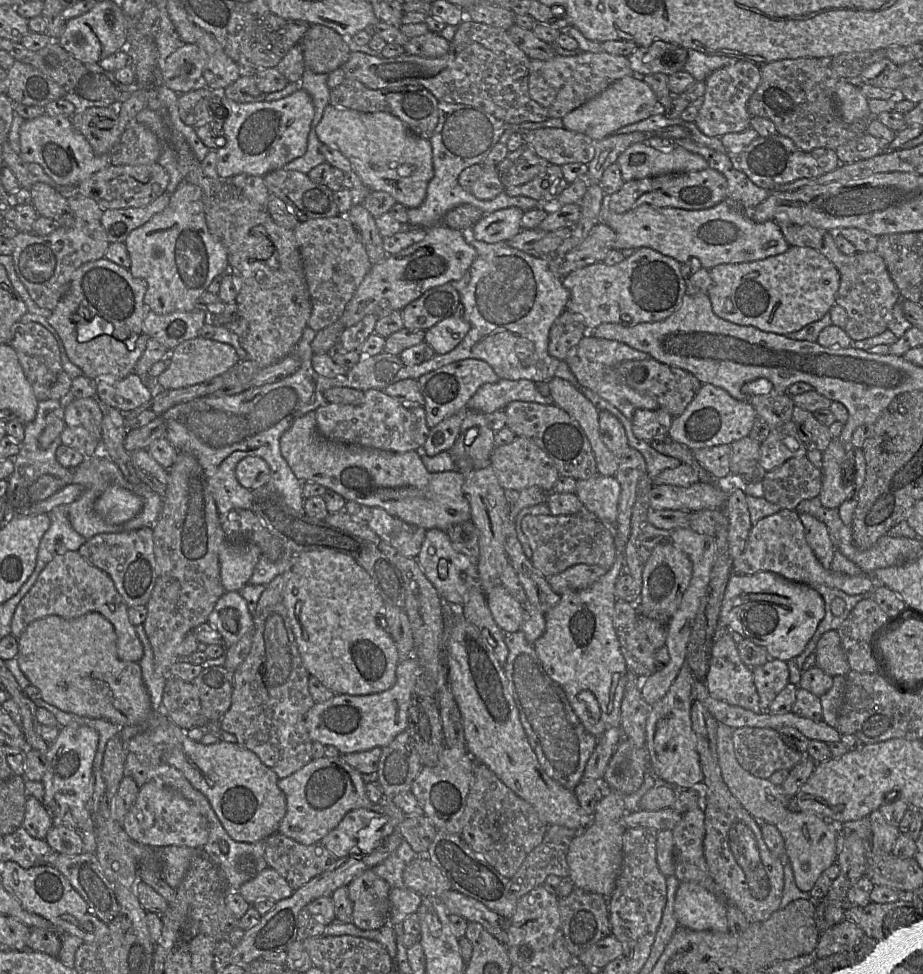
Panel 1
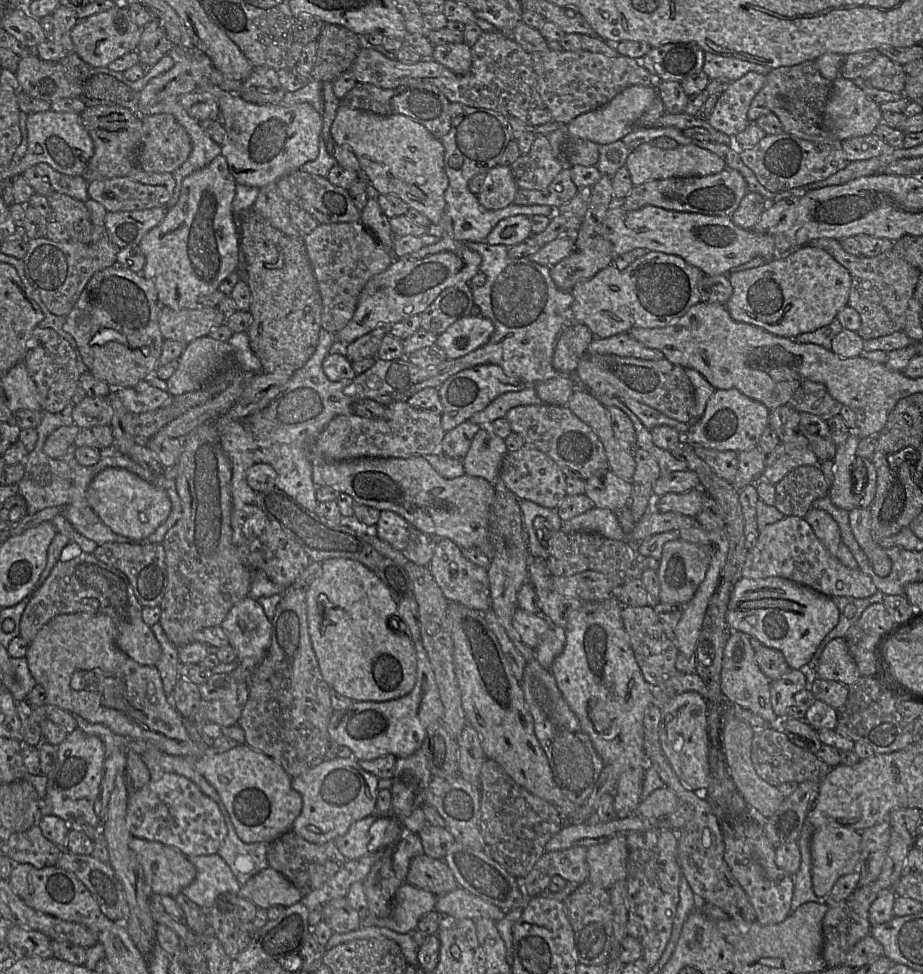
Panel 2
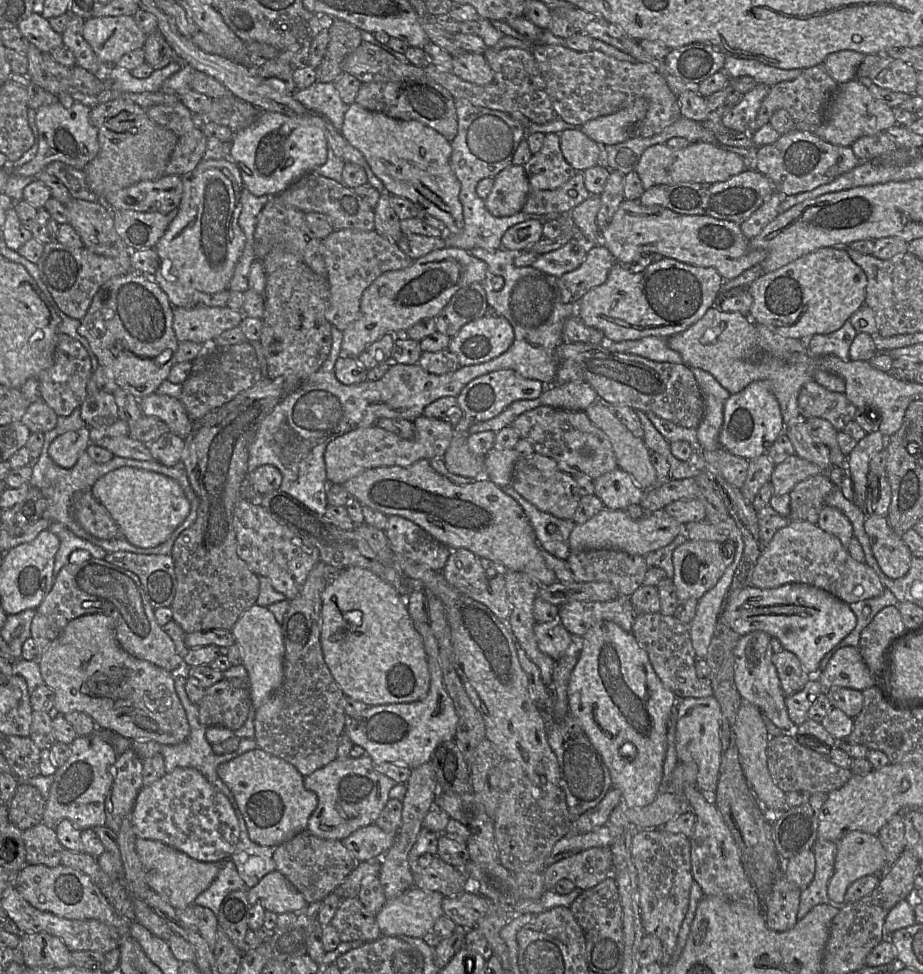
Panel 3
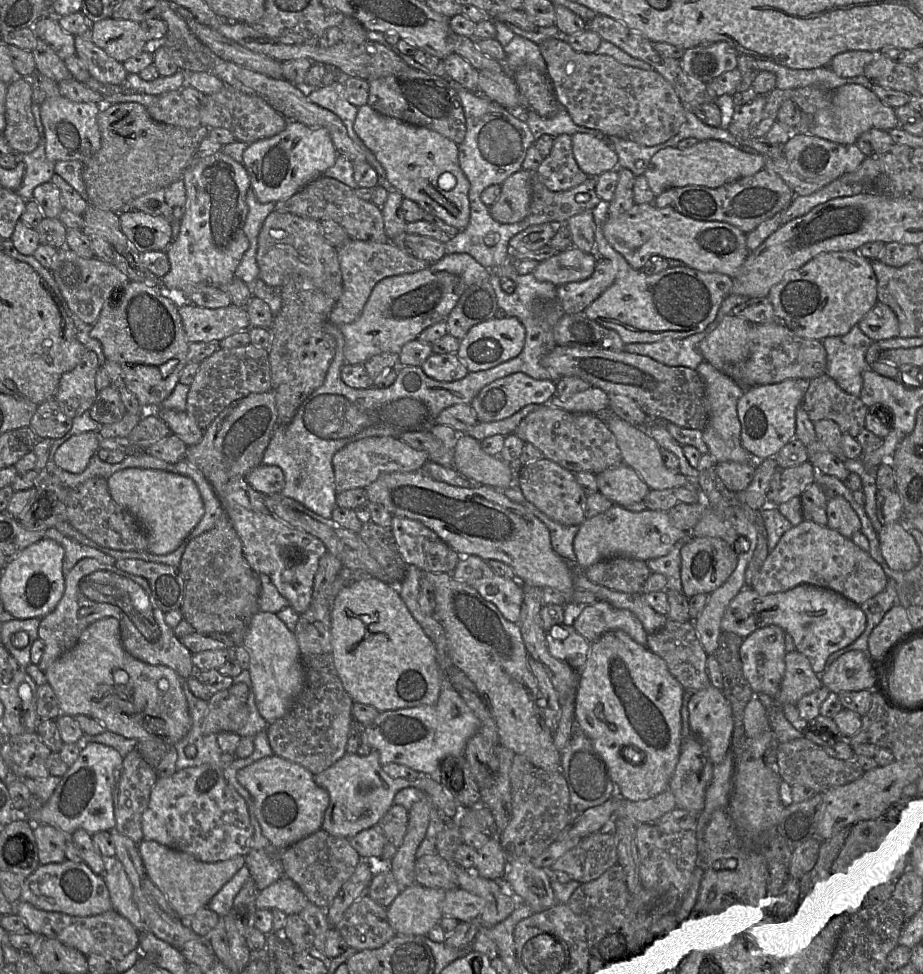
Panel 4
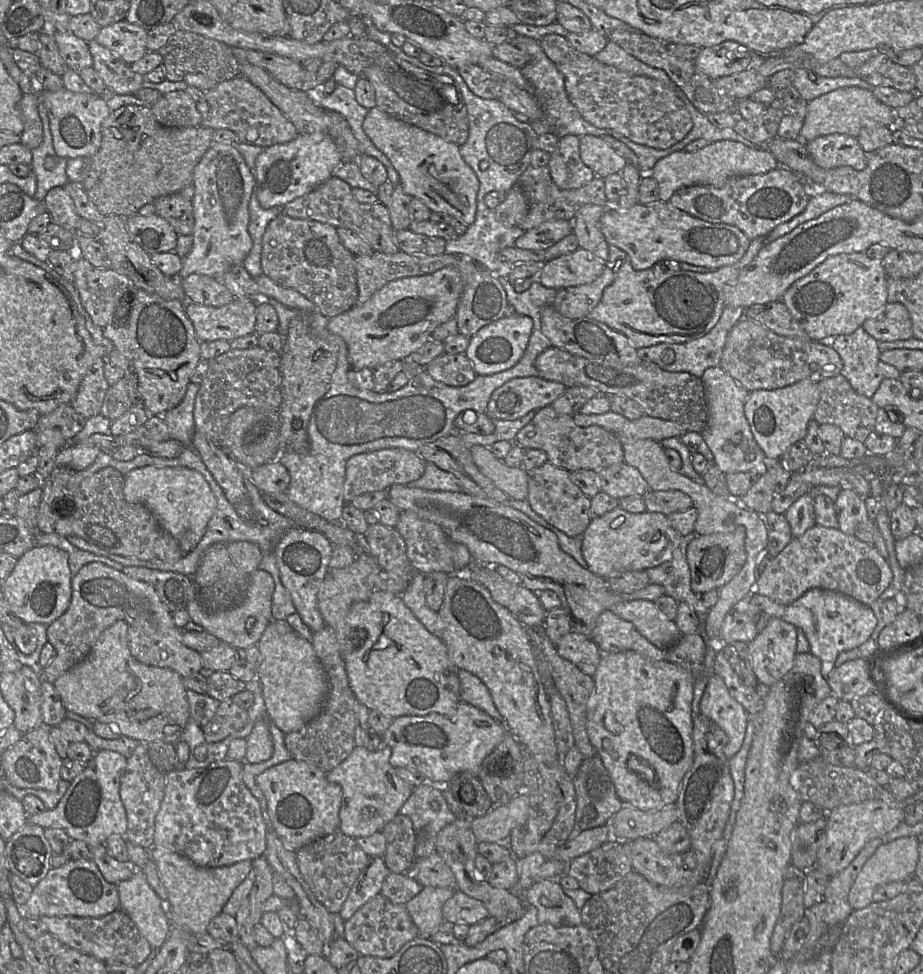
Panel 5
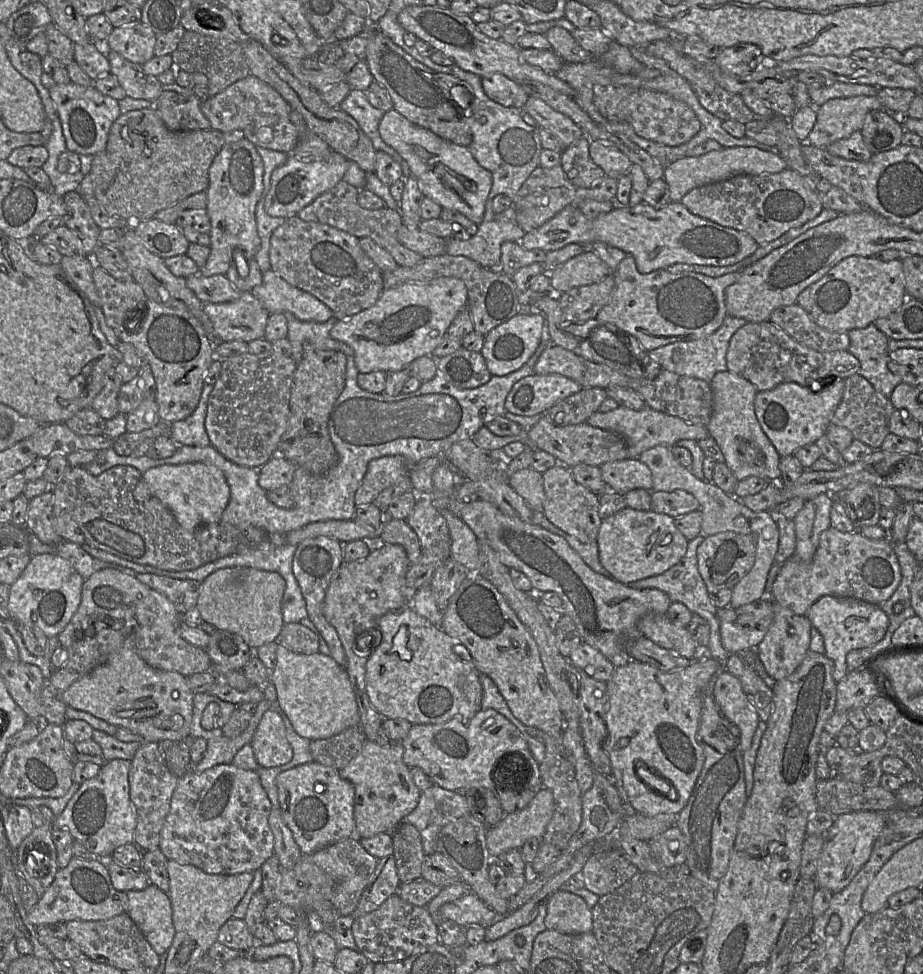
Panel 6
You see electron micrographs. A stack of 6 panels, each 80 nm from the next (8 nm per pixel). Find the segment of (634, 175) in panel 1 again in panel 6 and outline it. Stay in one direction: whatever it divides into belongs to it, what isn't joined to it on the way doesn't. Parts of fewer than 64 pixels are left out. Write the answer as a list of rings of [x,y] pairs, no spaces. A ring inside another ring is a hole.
[[[724,147],[695,157],[681,157],[665,166],[663,180],[669,187],[670,198],[680,202],[690,190],[729,179],[736,175],[768,175],[787,168],[786,162],[771,151],[755,147]]]

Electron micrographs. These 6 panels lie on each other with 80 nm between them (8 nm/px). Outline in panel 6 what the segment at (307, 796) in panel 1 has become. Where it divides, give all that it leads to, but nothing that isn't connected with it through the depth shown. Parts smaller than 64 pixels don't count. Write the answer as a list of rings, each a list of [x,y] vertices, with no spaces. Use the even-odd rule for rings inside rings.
[[[367,740],[360,752],[339,770],[340,776],[355,789],[354,820],[357,841],[391,832],[418,805],[421,791],[412,779],[410,767],[403,761],[403,753],[400,742],[380,746]]]

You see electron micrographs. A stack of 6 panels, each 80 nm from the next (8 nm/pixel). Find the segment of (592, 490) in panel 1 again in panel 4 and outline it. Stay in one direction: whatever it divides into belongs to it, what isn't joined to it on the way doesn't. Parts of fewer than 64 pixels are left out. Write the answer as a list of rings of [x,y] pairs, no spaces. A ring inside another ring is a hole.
[[[621,463],[597,474],[598,492],[615,505],[643,501],[650,488],[631,467]]]

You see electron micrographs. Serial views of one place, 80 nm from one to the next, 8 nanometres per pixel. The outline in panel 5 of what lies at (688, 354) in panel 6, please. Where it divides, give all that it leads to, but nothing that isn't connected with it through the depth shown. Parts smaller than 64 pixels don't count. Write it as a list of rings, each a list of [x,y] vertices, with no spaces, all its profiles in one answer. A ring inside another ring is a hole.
[[[725,306],[718,323],[703,337],[680,343],[662,342],[637,348],[637,354],[645,361],[652,361],[667,371],[688,372],[699,378],[709,367],[720,366],[723,349],[730,330],[743,318],[745,308]]]

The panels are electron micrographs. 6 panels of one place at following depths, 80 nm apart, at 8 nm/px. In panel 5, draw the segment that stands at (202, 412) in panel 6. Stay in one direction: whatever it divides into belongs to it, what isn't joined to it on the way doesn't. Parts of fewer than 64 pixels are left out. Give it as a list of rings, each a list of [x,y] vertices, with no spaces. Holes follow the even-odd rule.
[[[190,382],[183,400],[173,409],[160,415],[170,429],[171,438],[179,441],[185,447],[190,446],[196,431],[193,410],[198,388],[199,384]]]

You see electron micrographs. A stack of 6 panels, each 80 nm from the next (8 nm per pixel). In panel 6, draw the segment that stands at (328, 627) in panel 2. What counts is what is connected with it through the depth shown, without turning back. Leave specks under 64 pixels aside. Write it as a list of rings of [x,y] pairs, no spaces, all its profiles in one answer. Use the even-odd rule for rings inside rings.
[[[406,605],[403,608],[393,610],[382,615],[378,619],[376,627],[380,630],[382,639],[379,645],[368,656],[366,663],[365,688],[371,704],[385,718],[407,720],[412,725],[440,724],[453,718],[469,721],[479,710],[482,709],[481,700],[483,689],[479,679],[480,672],[472,663],[465,662],[459,655],[455,653],[455,641],[449,637],[440,626],[433,625],[427,619],[420,616],[410,605]]]

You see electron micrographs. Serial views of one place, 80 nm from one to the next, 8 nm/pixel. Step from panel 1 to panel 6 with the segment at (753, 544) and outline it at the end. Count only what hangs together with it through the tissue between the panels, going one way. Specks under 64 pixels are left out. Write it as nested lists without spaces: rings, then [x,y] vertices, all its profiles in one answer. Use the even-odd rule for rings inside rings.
[[[830,527],[820,535],[817,550],[810,562],[791,557],[783,563],[769,596],[772,602],[798,615],[805,615],[823,596],[856,598],[878,605],[893,595],[900,582],[901,569],[889,538],[872,540],[861,535],[858,530],[842,532]]]

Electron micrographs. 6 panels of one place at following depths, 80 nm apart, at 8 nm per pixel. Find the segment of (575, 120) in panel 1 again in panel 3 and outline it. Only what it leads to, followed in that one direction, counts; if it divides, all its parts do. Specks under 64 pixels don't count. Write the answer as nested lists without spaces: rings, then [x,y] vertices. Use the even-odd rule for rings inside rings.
[[[638,97],[627,108],[582,124],[580,131],[598,144],[613,145],[624,142],[632,136],[635,125],[645,117],[647,108],[647,100]]]

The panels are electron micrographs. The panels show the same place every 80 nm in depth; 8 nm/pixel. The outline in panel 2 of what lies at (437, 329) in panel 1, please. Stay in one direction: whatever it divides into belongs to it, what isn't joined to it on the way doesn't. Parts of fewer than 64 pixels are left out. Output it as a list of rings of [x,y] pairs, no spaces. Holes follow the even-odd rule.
[[[481,315],[463,317],[450,325],[443,333],[439,334],[435,345],[445,352],[448,359],[456,359],[486,344],[493,331],[493,323]]]

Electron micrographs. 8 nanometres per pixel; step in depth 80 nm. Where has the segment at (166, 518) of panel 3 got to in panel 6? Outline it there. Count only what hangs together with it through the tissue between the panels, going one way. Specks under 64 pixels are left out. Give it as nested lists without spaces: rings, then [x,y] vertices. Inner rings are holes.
[[[202,462],[179,465],[162,465],[142,473],[133,496],[144,501],[151,496],[157,497],[174,514],[179,524],[188,531],[200,525],[219,522],[230,499],[230,487],[221,469]]]

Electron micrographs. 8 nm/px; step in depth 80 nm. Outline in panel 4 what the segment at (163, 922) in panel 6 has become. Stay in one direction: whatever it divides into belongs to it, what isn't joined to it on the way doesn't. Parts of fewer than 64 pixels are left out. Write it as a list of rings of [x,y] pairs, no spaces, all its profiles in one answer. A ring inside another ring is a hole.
[[[105,858],[103,875],[108,887],[113,910],[125,917],[139,932],[149,930],[133,899],[133,887],[121,862],[116,858]]]

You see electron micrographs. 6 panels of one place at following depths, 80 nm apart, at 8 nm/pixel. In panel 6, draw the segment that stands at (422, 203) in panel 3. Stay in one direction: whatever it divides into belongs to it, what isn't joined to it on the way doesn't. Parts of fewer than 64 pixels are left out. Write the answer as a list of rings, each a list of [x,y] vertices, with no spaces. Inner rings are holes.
[[[394,109],[384,113],[378,131],[382,140],[391,146],[406,162],[408,173],[416,180],[425,197],[441,205],[444,209],[460,211],[476,224],[481,223],[485,213],[485,204],[492,187],[492,174],[479,165],[467,147],[442,139],[432,131],[409,121]]]

